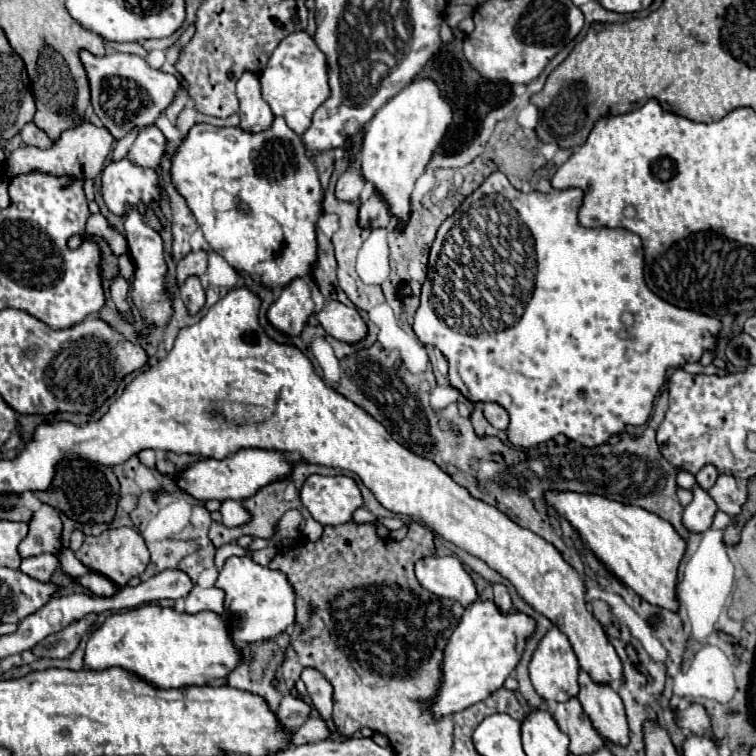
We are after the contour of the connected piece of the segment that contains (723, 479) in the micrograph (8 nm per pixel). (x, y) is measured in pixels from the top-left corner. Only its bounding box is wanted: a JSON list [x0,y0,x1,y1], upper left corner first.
[708,475,746,519]

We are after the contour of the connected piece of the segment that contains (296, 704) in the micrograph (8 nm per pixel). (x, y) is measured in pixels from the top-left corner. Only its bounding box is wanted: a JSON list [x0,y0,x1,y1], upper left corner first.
[276,695,310,731]

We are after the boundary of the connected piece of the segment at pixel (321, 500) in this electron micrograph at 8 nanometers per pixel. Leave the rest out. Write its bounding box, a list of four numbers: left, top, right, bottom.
[300,475,362,525]

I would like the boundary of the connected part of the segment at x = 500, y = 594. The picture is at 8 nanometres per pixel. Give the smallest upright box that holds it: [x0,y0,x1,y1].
[494,585,512,613]

